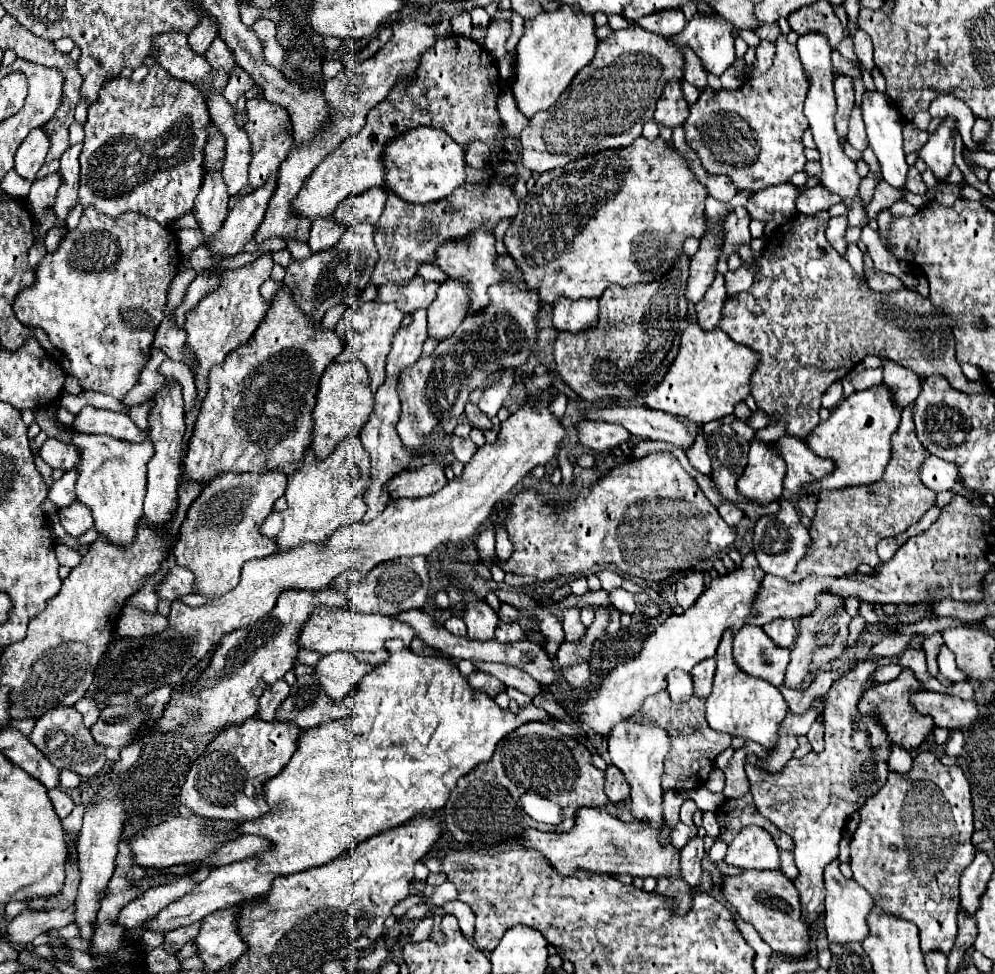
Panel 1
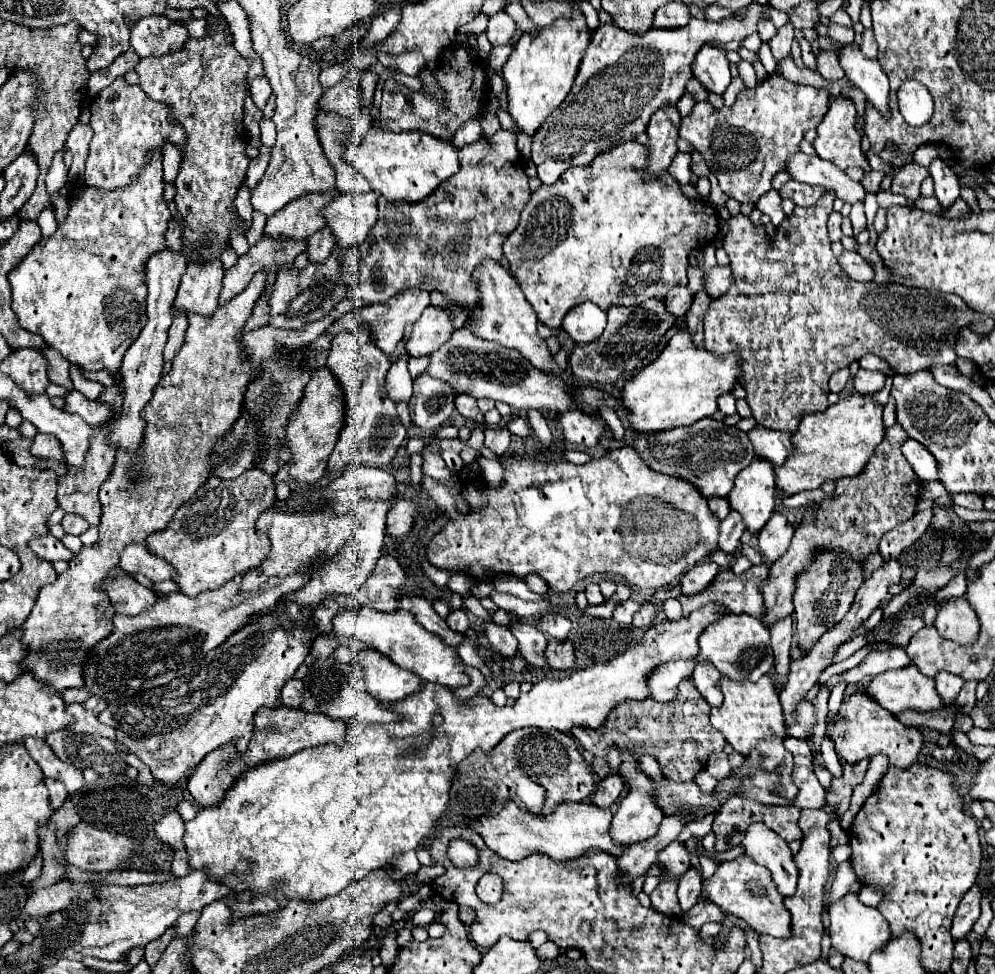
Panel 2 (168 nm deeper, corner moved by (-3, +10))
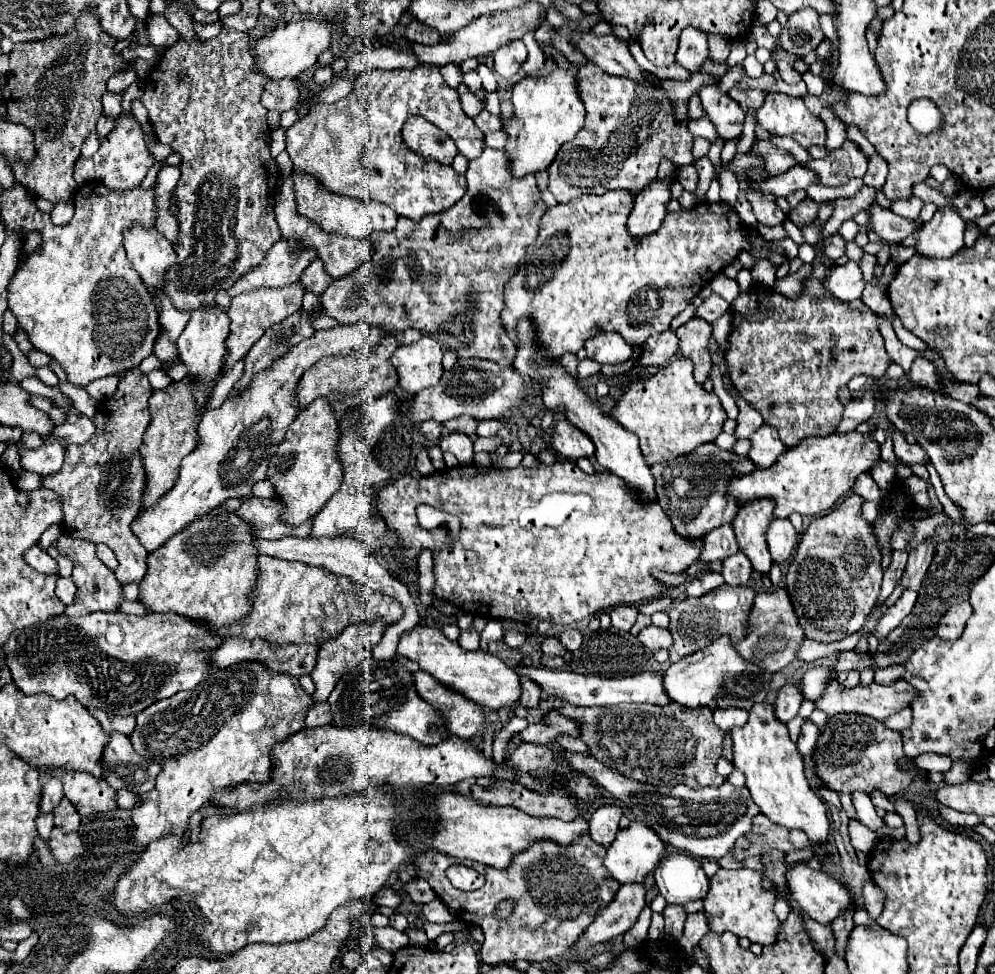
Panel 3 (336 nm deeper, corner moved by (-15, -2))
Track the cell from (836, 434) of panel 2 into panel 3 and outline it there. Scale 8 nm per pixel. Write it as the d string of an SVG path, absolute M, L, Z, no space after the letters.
M858 430L834 432L828 436L804 438L794 448L788 448L774 466L766 470L756 470L748 476L738 476L730 484L730 494L742 504L754 498L774 498L776 518L788 518L792 512L802 516L822 516L836 506L852 490L858 474L870 472L870 468L880 460L880 444L874 440L872 432L860 434Z

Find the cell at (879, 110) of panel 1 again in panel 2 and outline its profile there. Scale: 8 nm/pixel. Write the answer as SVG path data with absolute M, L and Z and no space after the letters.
M844 44L838 50L838 60L846 78L866 94L866 98L874 104L876 110L880 110L882 116L890 116L888 76L884 74L878 60L866 58L858 44Z

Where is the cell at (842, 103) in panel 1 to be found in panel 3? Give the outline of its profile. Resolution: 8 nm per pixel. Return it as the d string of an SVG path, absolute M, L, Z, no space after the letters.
M846 140L840 148L832 150L826 158L810 160L806 166L810 170L816 170L816 174L820 174L820 184L842 186L850 178L854 176L862 178L866 174L868 158L852 140Z

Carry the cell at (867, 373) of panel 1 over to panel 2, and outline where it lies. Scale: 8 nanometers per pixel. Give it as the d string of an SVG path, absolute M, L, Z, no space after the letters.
M860 368L858 374L854 376L854 388L858 394L874 394L884 386L886 378L880 372L872 372L872 370L864 370Z

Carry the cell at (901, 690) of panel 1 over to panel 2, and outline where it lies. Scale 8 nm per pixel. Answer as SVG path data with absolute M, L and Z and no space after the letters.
M852 694L846 696L840 712L832 718L832 726L828 726L826 736L832 738L834 750L838 754L840 762L846 764L858 764L864 758L872 758L876 754L888 756L890 766L906 770L912 766L918 758L920 746L922 746L922 734L918 728L908 728L902 722L898 722L888 710L878 706L872 698L866 694Z

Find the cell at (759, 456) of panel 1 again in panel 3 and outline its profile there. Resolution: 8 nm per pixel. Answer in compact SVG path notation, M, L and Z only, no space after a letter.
M758 498L746 502L732 522L740 550L750 558L754 570L760 574L768 574L772 566L772 558L766 544L766 532L772 520L774 520L774 500Z

